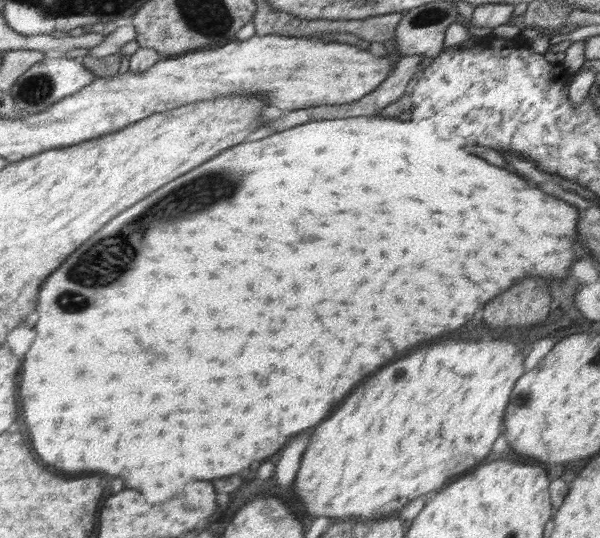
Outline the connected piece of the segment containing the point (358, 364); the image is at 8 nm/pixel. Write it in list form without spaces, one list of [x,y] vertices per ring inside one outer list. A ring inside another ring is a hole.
[[[376,115],[311,121],[260,141],[244,141],[229,147],[116,215],[78,247],[76,255],[60,271],[54,271],[56,275],[48,277],[39,291],[36,339],[26,353],[17,395],[40,459],[68,473],[106,471],[114,475],[112,459],[116,457],[116,477],[124,477],[130,483],[126,487],[132,487],[134,475],[144,477],[138,479],[148,481],[142,483],[144,495],[150,493],[150,503],[158,505],[192,481],[228,477],[248,469],[254,461],[272,457],[300,431],[318,425],[362,379],[406,355],[410,349],[460,329],[472,319],[476,309],[484,307],[516,281],[524,277],[564,279],[570,265],[578,259],[574,245],[582,244],[576,235],[578,208],[464,151],[452,147],[452,143],[440,143],[436,135],[418,131],[414,121],[398,121],[398,117]],[[388,123],[392,123],[392,139],[388,139]]]

